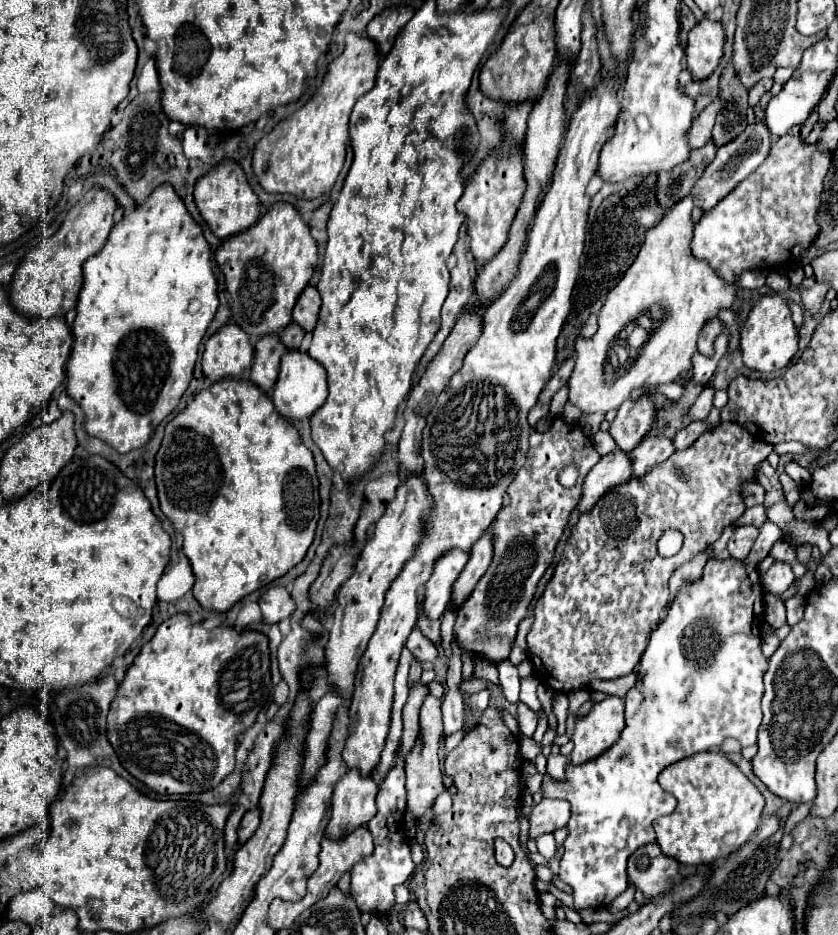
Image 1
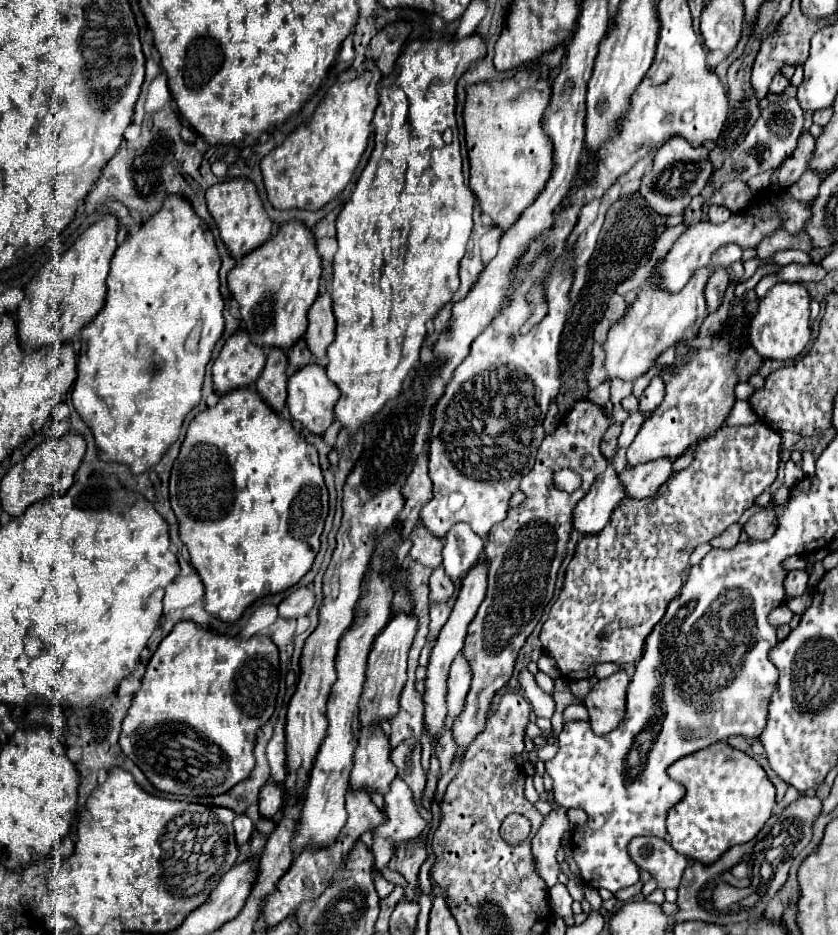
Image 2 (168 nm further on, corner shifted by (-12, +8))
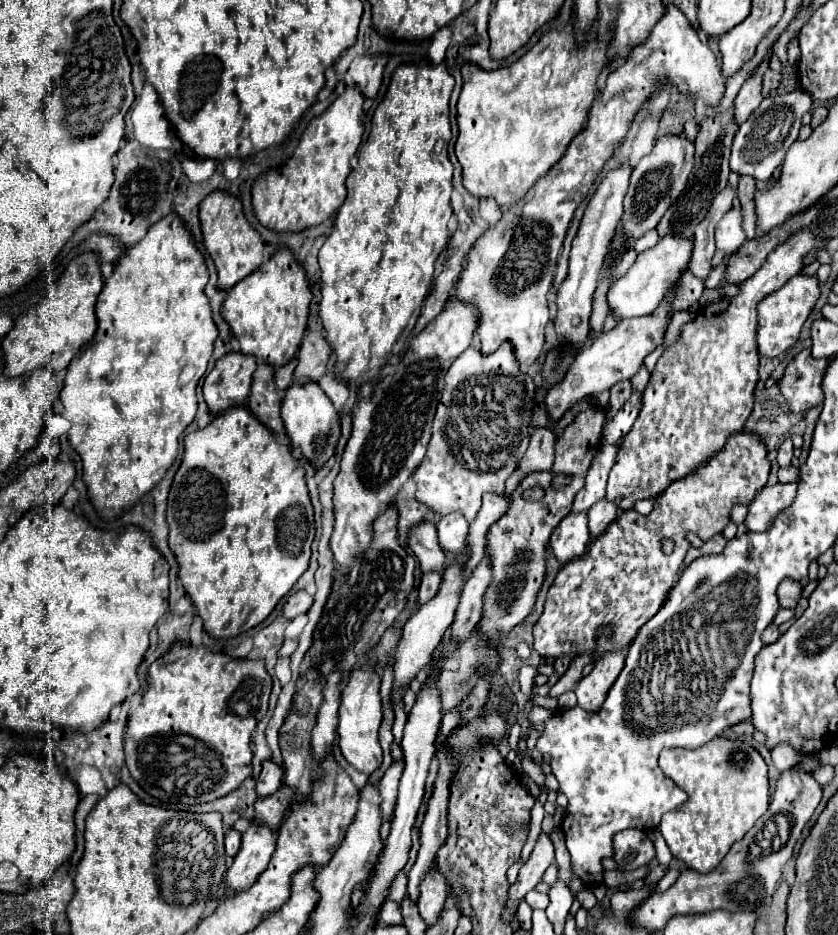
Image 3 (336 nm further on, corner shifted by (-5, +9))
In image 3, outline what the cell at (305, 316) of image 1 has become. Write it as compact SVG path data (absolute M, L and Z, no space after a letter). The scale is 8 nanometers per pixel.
M308 330L302 348L298 352L298 366L294 370L294 378L300 384L318 382L328 372L328 362L332 356L332 348L326 342L322 332Z

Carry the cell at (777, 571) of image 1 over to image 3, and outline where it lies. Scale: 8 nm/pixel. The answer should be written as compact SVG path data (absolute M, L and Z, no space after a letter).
M782 580L782 584L778 586L778 602L780 608L796 608L798 600L800 600L802 588L798 582L794 580Z

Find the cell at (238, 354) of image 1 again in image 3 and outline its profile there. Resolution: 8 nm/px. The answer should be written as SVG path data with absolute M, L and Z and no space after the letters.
M236 352L226 354L214 366L214 370L204 380L204 400L212 414L222 414L230 408L244 406L250 396L252 374L256 370L256 360Z

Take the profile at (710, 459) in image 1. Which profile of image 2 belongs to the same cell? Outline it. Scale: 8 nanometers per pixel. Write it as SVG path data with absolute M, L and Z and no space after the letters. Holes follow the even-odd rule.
M761 421L739 427L723 425L715 435L709 435L699 443L695 461L689 469L677 471L665 481L665 485L671 487L663 487L653 499L623 499L605 529L579 541L565 573L565 585L553 603L539 637L543 649L557 661L563 681L573 683L579 679L591 679L595 667L607 661L627 665L641 659L645 639L661 621L669 601L683 585L681 571L687 567L691 551L737 523L743 511L753 505L755 497L775 481L779 451L781 435ZM679 525L683 525L683 529L677 533Z

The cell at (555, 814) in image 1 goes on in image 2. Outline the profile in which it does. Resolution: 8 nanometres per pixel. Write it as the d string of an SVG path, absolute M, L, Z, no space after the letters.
M549 801L549 805L551 805L551 813L543 819L537 835L533 837L533 857L539 875L545 879L547 887L553 887L561 871L555 853L561 843L561 835L569 829L569 819L565 807L561 807L555 801Z

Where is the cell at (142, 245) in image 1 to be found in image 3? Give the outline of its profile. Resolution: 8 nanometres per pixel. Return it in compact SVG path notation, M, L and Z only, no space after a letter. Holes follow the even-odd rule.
M170 214L164 216L158 224L154 224L154 228L150 228L150 232L138 242L134 244L134 248L126 250L126 256L122 256L120 264L114 268L112 276L106 280L98 302L96 302L96 318L98 318L98 330L92 338L92 342L88 344L88 348L84 352L80 352L78 356L74 356L74 360L68 366L66 372L66 380L64 380L64 388L60 392L60 402L64 406L62 416L70 422L70 430L68 430L68 442L72 444L72 448L80 454L82 458L82 466L84 466L84 482L88 486L88 498L94 504L94 508L98 510L98 514L106 520L118 516L122 510L132 508L140 502L140 498L150 492L162 478L164 474L170 470L170 466L174 464L176 456L178 456L178 438L180 434L186 430L186 426L194 420L196 410L198 410L198 402L196 402L196 384L202 378L202 374L206 372L208 360L212 356L212 348L214 348L214 340L218 338L218 328L212 320L212 312L208 306L208 298L204 294L204 286L208 282L208 270L204 264L202 254L198 252L198 248L192 242L190 232L186 232L186 228L182 228L182 220L178 220L178 214ZM192 366L194 376L190 380L182 378L182 372Z

